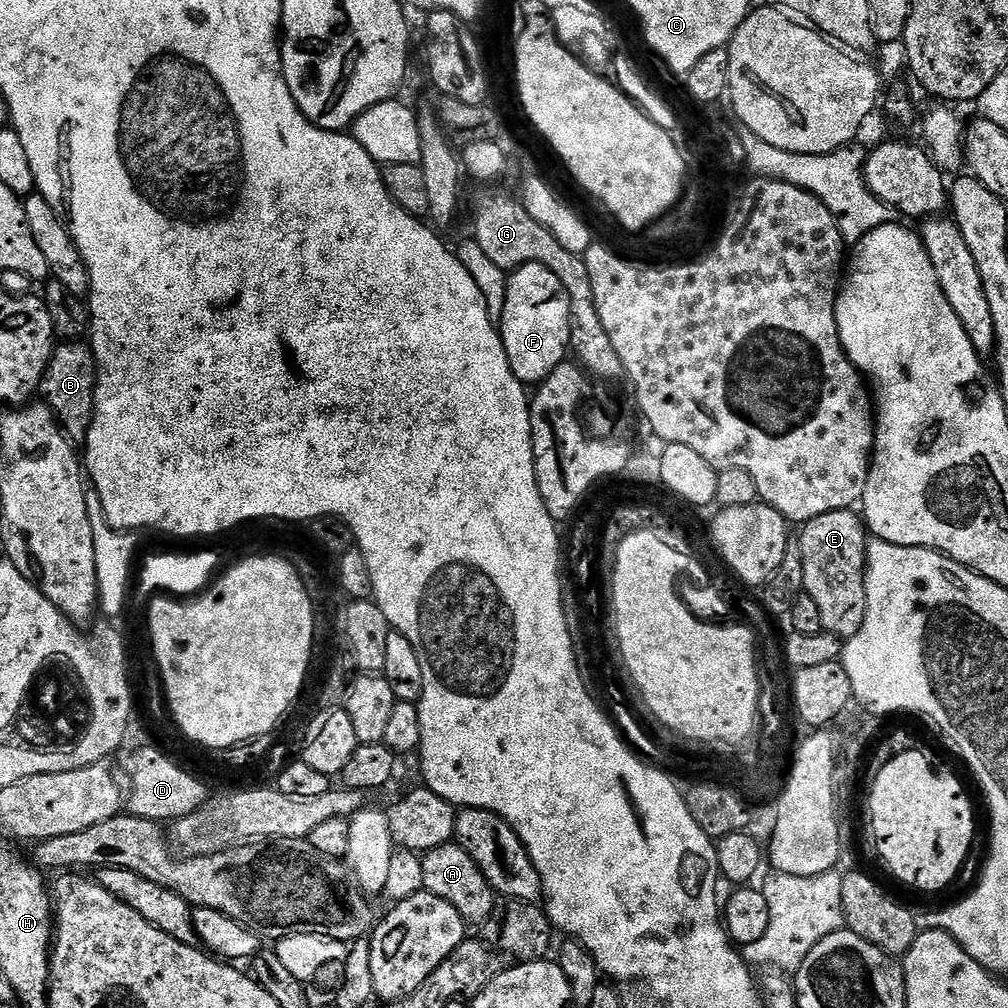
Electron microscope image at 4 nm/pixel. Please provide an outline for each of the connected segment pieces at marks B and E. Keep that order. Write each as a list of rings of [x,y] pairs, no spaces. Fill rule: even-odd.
[[[83,339],[57,343],[53,347],[52,357],[44,371],[44,379],[40,382],[38,392],[43,403],[51,408],[52,413],[60,421],[65,436],[73,442],[87,441],[96,393],[96,359],[92,353],[91,343]]]
[[[843,508],[842,510],[834,510],[830,514],[822,514],[818,518],[814,518],[809,524],[803,525],[799,529],[798,539],[800,541],[800,549],[802,550],[802,578],[804,579],[804,595],[814,598],[814,602],[818,605],[818,611],[822,613],[822,626],[824,631],[839,636],[841,641],[847,642],[854,634],[858,634],[858,630],[862,630],[862,622],[866,618],[866,578],[864,573],[868,571],[868,546],[870,543],[870,533],[861,517],[855,516],[855,511]]]

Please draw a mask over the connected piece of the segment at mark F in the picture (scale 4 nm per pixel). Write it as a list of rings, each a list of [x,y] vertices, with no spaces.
[[[522,264],[515,272],[508,276],[508,285],[506,286],[506,302],[502,306],[502,318],[498,321],[500,337],[506,346],[506,358],[510,358],[510,370],[514,370],[514,378],[521,380],[525,386],[539,386],[544,379],[547,378],[554,369],[560,364],[565,363],[566,357],[569,355],[570,345],[572,342],[572,311],[570,310],[570,298],[566,294],[566,290],[562,286],[560,279],[550,270],[546,270],[546,266],[541,264]]]

